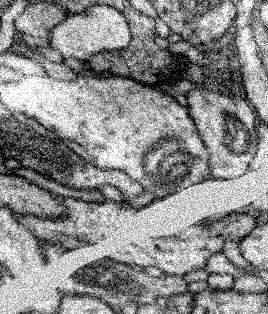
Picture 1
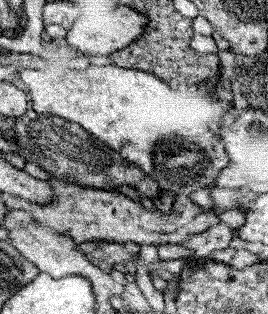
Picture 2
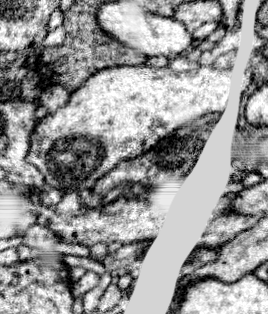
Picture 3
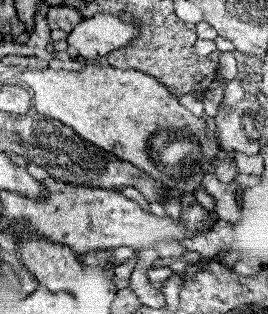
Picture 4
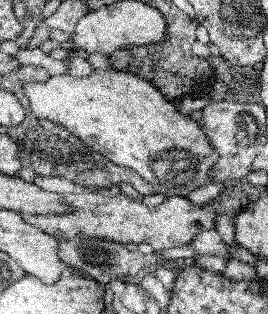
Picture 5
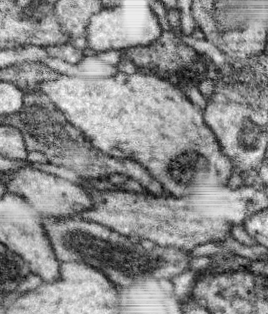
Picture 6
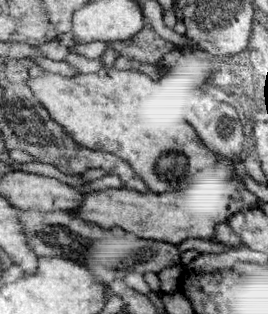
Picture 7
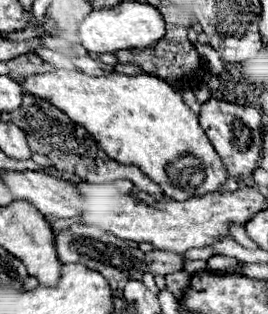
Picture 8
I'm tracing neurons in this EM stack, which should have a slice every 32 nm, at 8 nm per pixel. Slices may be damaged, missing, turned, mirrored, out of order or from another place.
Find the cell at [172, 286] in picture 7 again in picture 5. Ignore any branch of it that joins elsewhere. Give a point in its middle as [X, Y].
[167, 277]

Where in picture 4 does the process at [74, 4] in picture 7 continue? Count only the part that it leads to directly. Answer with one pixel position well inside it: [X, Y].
[67, 19]

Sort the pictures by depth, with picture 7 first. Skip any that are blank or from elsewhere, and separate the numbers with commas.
7, 6, 8, 1, 5, 3, 2, 4

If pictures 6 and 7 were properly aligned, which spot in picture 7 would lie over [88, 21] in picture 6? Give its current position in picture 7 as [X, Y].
[69, 16]

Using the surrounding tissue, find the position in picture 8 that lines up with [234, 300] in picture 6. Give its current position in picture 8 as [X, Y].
[235, 307]

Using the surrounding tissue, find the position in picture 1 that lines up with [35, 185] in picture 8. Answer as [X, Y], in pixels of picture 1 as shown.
[8, 189]

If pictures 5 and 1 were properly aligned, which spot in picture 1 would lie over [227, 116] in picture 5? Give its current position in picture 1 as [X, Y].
[215, 114]

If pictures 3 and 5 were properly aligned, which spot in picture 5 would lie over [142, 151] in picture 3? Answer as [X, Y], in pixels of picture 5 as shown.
[115, 160]

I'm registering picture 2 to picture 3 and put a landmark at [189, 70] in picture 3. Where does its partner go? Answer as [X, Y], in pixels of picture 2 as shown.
[73, 69]

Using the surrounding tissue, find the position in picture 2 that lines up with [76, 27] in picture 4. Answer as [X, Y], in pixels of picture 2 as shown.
[73, 24]

